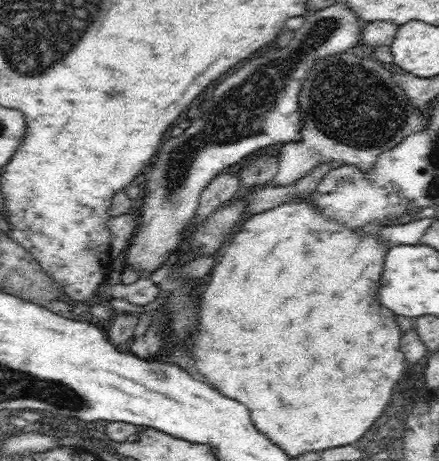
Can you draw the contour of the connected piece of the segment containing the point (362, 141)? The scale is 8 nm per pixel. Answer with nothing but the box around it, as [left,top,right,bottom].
[275,51,422,187]

